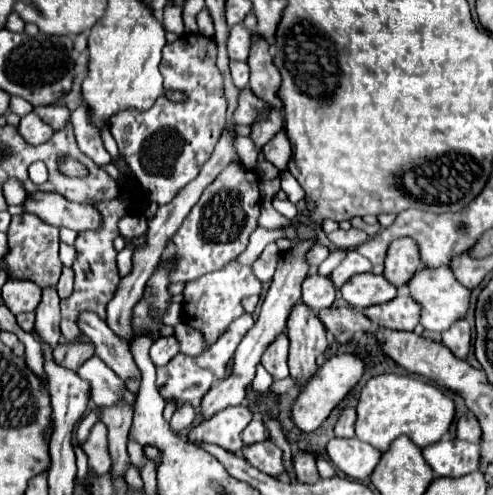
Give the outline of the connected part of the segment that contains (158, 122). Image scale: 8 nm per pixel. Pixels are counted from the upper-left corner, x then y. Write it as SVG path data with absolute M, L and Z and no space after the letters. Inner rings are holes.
M185 34L165 44L159 70L165 78L165 90L179 90L187 96L183 102L171 102L159 96L147 112L121 112L111 120L111 134L131 172L137 176L149 200L157 206L169 204L181 188L197 178L201 166L213 152L213 146L225 126L227 102L223 96L223 76L215 66L217 44L201 34Z

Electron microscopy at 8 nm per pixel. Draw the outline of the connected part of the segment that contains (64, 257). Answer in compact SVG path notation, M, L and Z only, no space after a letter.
M61 244L59 258L61 258L61 262L63 262L67 268L71 268L71 266L73 266L75 256L77 256L77 252L75 252L75 248L73 248L73 246L69 246L69 244Z

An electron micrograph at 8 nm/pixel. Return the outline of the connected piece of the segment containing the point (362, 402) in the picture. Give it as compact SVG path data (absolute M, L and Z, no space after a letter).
M381 374L371 380L361 390L357 402L357 424L355 436L361 442L375 446L381 452L389 450L389 444L399 436L409 436L419 448L435 444L449 430L455 416L455 404L437 386L423 380L399 374Z

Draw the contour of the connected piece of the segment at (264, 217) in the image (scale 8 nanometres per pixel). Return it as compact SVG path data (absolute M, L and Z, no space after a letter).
M265 202L265 204L263 204L263 210L261 210L261 216L259 216L259 226L265 226L265 228L273 230L273 228L279 228L279 226L289 226L289 220L283 218L283 216L271 206L271 202Z

